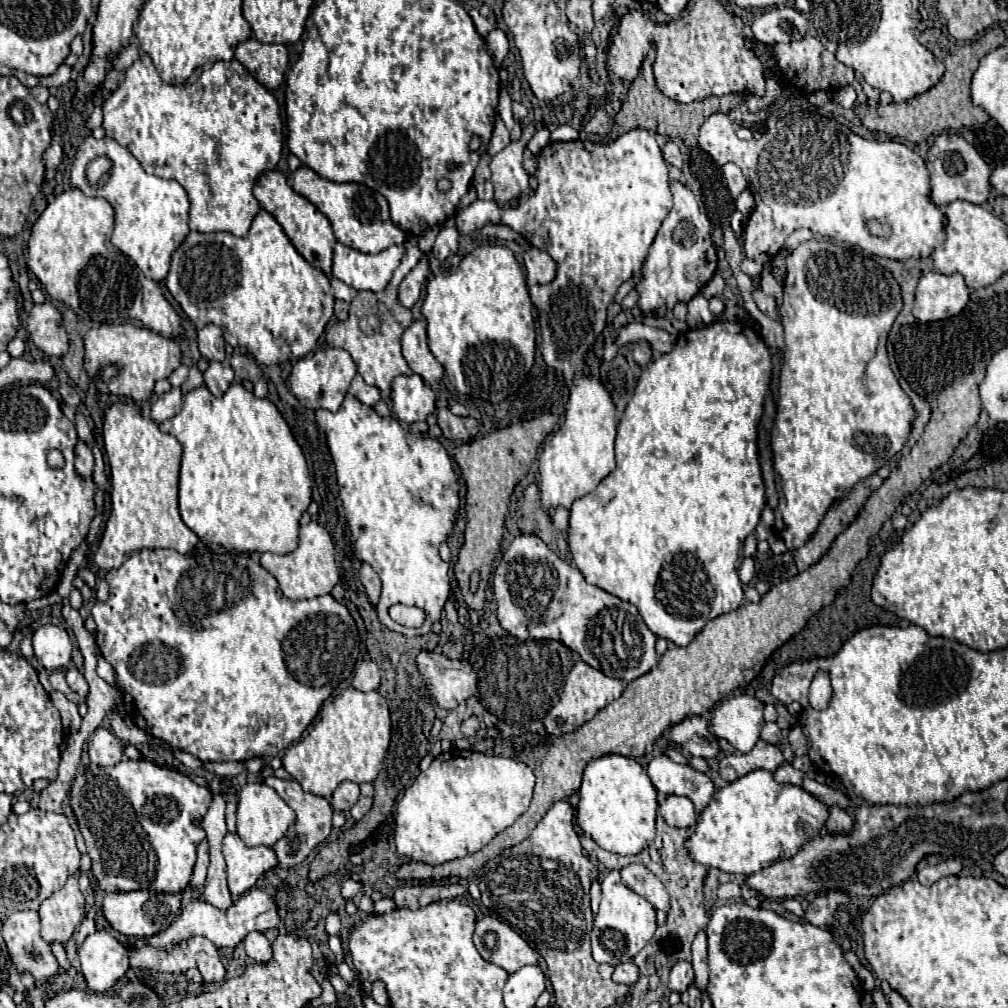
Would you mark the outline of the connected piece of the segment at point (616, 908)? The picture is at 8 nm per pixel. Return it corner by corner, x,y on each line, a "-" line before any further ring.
611,870
605,880
601,882
601,906
595,916
595,924
591,930
591,946
593,946
593,958
599,964
623,964
631,962
633,956
651,940
657,922
655,922
655,908
635,894
633,890
625,888
621,884
619,870

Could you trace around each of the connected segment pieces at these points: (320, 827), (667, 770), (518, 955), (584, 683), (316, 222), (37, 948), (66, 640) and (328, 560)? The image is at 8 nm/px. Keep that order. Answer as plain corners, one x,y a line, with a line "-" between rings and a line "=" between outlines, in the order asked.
265,776
263,782
269,784
271,788
275,788
275,790
283,796
283,800
285,800
285,802
295,810
295,814
297,814
297,820
295,820
295,824
287,830
285,840
281,838
279,842
273,844
273,852
275,852
275,856
277,856
277,868
293,868
293,866
299,866
299,864
311,854
311,850
313,850
317,844
321,844
321,842
329,836
333,810
331,810
329,802
327,802
325,798
315,796
315,794
309,794
309,792
303,792
303,788
299,786
297,780
279,780
279,778
275,778
275,776
=
665,754
655,756
649,762
647,774
659,792
687,796
695,804
697,812
705,808
715,792
713,780
705,772
697,772
691,766
675,764
=
493,916
477,920
473,942
487,962
501,966
509,974
539,960
539,954
509,924
=
577,662
571,668
571,672
567,674
561,700
542,719
547,734
563,736
563,734
575,732
585,722
589,722
601,708
605,708
609,702
617,700
621,694
623,694
623,682
621,680
609,678
601,670
595,670
589,664
585,664
585,662
=
279,170
263,172
253,188
253,196
259,200
261,208
267,210
269,214
273,214
273,218
285,228
285,234
289,236
289,240
293,242
297,252
309,264
313,264
315,268
319,268
321,272
331,276
331,258
333,258
335,236
333,236
329,220
309,200
305,200
303,196
293,192
293,188
287,184
287,178
=
35,910
11,912
3,922
1,934
19,974
31,972
37,982
47,982
57,974
57,958
51,952
51,944
39,934
39,914
=
43,624
33,634
33,650
37,662
47,672
53,672
69,666
73,644
63,628
57,628
53,624
=
309,522
307,526
299,528
299,536
301,536
301,540
299,540
299,546
295,552
285,554
285,556
263,552
261,566
269,574
275,576
275,580
279,582
279,590
283,592
283,596
287,596
291,600
329,594
333,590
333,586
339,582
339,570
335,564
335,548
333,548
333,540
331,540
329,532
323,526
319,526
317,522

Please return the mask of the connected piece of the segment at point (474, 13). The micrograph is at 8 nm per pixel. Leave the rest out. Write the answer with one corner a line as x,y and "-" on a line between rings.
471,8
471,10
469,10
469,14
471,14
473,22
475,22
475,28
477,28
477,32
481,32
481,36
485,38
485,36
489,34
489,30
493,28
493,24
491,24
491,22
489,22
485,16
481,16
477,8

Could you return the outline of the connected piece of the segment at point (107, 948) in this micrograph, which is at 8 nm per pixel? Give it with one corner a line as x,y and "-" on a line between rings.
107,930
89,934
79,948
81,972
93,992
107,992
127,972
127,946

